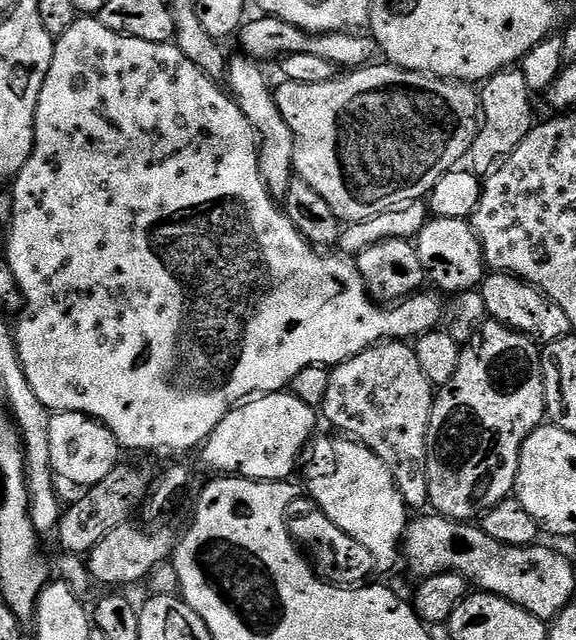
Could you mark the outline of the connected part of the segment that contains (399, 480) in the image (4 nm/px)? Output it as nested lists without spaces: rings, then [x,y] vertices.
[[[382,341],[373,347],[368,347],[363,353],[359,353],[355,357],[351,357],[347,361],[336,364],[329,372],[329,384],[327,385],[327,397],[322,401],[319,408],[320,414],[333,427],[338,427],[338,432],[344,433],[351,440],[356,440],[364,446],[374,451],[389,467],[389,471],[393,474],[394,481],[397,483],[398,489],[405,499],[405,503],[409,509],[415,507],[430,506],[429,501],[429,422],[431,421],[431,413],[433,412],[433,401],[435,398],[435,388],[430,383],[427,373],[423,373],[423,365],[419,365],[419,357],[416,350],[408,342],[405,341]]]

